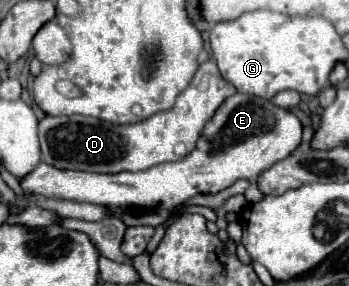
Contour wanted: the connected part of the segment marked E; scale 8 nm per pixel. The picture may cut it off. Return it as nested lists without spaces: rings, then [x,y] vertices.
[[[233,94],[227,98],[215,116],[205,124],[197,146],[183,160],[151,166],[143,172],[117,172],[95,174],[79,170],[61,170],[51,164],[39,162],[39,166],[19,180],[23,196],[61,198],[71,202],[89,202],[115,208],[177,208],[197,194],[217,194],[231,186],[239,178],[253,178],[257,172],[269,168],[277,160],[283,160],[301,144],[299,118],[277,108],[271,100],[263,100],[249,94]]]

